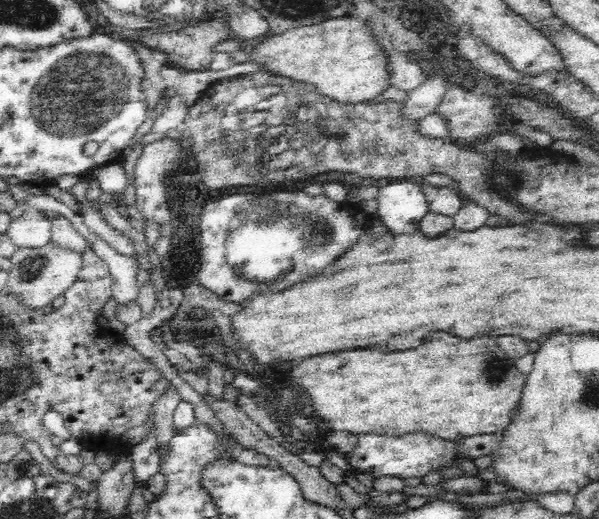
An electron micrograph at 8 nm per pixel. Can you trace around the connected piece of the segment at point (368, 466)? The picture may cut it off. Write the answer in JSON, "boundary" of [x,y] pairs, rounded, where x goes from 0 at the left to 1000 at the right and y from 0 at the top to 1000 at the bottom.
{"boundary":[[[684,836],[674,844],[621,844],[618,838],[608,838],[596,844],[596,859],[581,884],[586,906],[593,911],[613,909],[626,917],[658,915],[678,923],[705,923],[730,900],[748,902],[748,908],[755,909],[751,894],[761,888],[758,863],[761,854],[756,850],[735,850],[731,844],[705,842],[701,836]]]}

